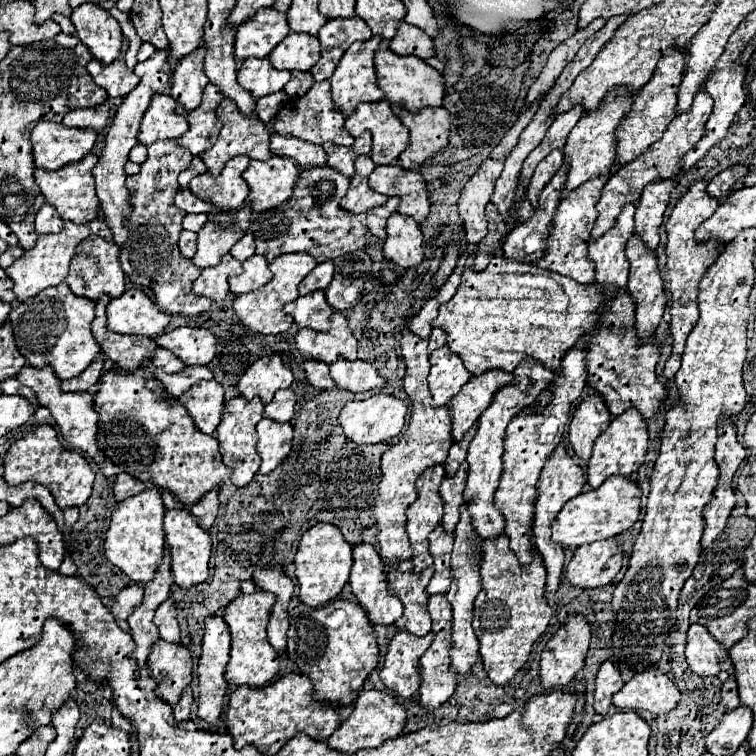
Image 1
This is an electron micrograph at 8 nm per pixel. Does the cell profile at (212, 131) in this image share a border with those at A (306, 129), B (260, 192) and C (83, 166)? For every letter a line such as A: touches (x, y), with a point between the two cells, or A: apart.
A: apart
B: apart
C: apart

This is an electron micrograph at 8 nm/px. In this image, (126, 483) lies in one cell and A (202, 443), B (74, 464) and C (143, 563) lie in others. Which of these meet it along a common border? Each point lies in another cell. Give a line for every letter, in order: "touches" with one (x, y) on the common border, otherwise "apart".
A: touches (135, 477)
B: apart
C: touches (134, 495)

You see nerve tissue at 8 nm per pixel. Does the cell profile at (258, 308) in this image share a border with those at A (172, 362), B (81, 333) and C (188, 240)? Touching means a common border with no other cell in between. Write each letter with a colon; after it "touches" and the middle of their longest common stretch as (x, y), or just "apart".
A: apart
B: apart
C: apart

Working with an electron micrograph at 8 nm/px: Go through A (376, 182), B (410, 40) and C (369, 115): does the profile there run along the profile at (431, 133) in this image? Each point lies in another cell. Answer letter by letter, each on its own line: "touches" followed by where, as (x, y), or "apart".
A: touches (407, 169)
B: apart
C: touches (407, 130)

